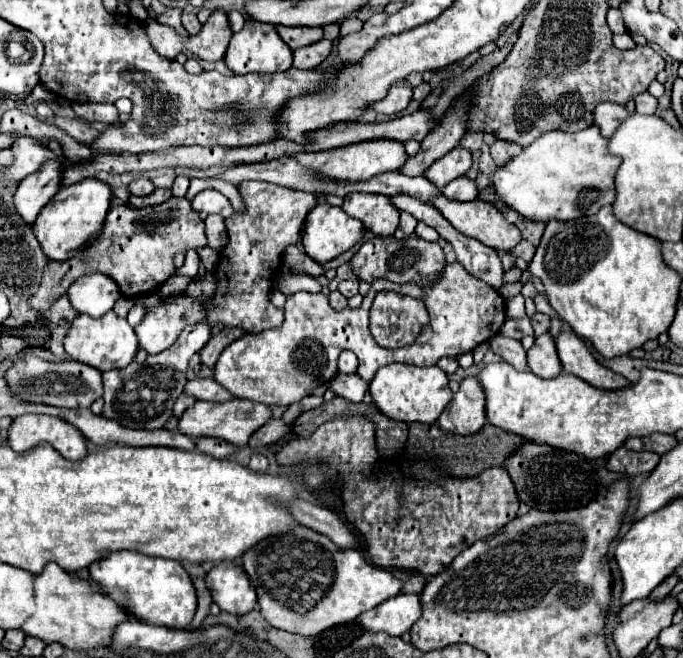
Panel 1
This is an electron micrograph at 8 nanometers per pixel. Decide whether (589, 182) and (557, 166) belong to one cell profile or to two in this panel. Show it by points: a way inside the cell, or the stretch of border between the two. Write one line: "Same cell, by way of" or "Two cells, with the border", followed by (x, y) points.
Same cell, by way of (573, 178)

